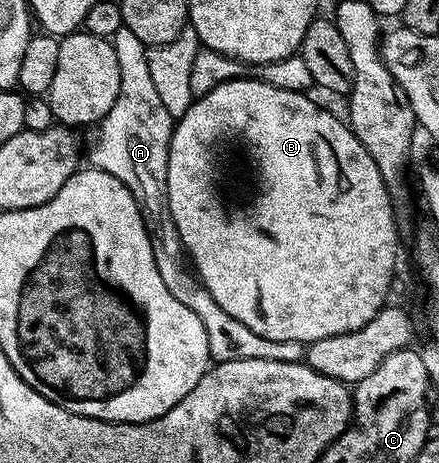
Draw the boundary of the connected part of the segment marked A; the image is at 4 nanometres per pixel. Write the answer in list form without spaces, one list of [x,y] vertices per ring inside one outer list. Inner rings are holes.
[[[124,26],[113,35],[111,41],[119,60],[119,94],[110,112],[100,120],[93,149],[90,152],[88,149],[87,152],[88,163],[119,178],[119,182],[123,182],[123,186],[127,186],[137,199],[150,233],[155,234],[154,269],[166,283],[167,290],[183,306],[199,314],[199,322],[203,322],[207,330],[210,361],[218,364],[247,358],[263,358],[275,362],[304,361],[306,345],[299,342],[275,342],[271,338],[263,338],[263,334],[255,334],[255,330],[243,326],[239,318],[231,318],[231,314],[227,314],[227,310],[223,310],[223,306],[219,306],[219,302],[211,298],[205,286],[192,273],[186,270],[186,274],[183,270],[178,261],[183,256],[178,231],[175,230],[172,219],[163,217],[167,208],[167,154],[175,119],[167,112],[155,90],[155,80],[151,78],[147,68],[147,46],[139,42],[139,38],[135,38],[135,34],[131,34],[131,30]]]

